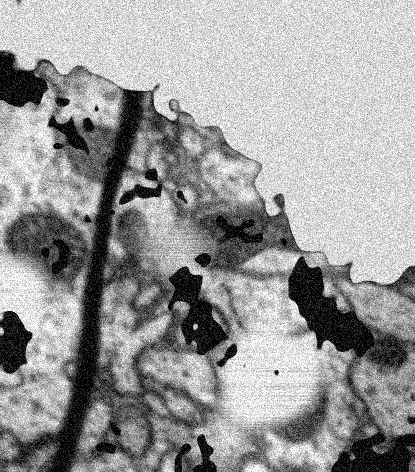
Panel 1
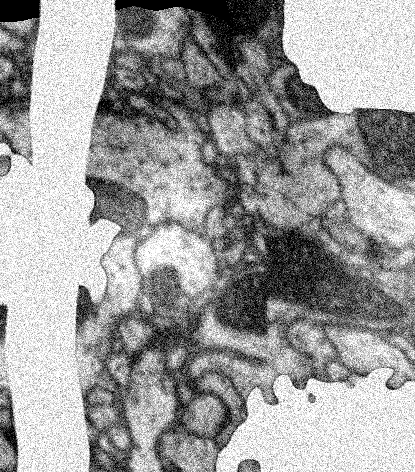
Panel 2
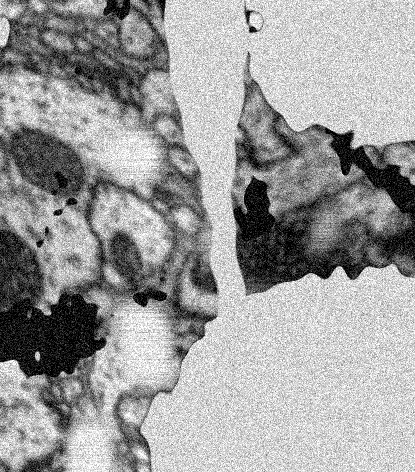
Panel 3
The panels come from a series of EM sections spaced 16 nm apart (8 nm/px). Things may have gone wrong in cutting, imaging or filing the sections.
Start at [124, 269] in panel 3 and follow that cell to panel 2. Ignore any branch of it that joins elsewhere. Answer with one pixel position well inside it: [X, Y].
[177, 269]

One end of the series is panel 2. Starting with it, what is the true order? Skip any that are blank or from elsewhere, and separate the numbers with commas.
2, 1, 3

